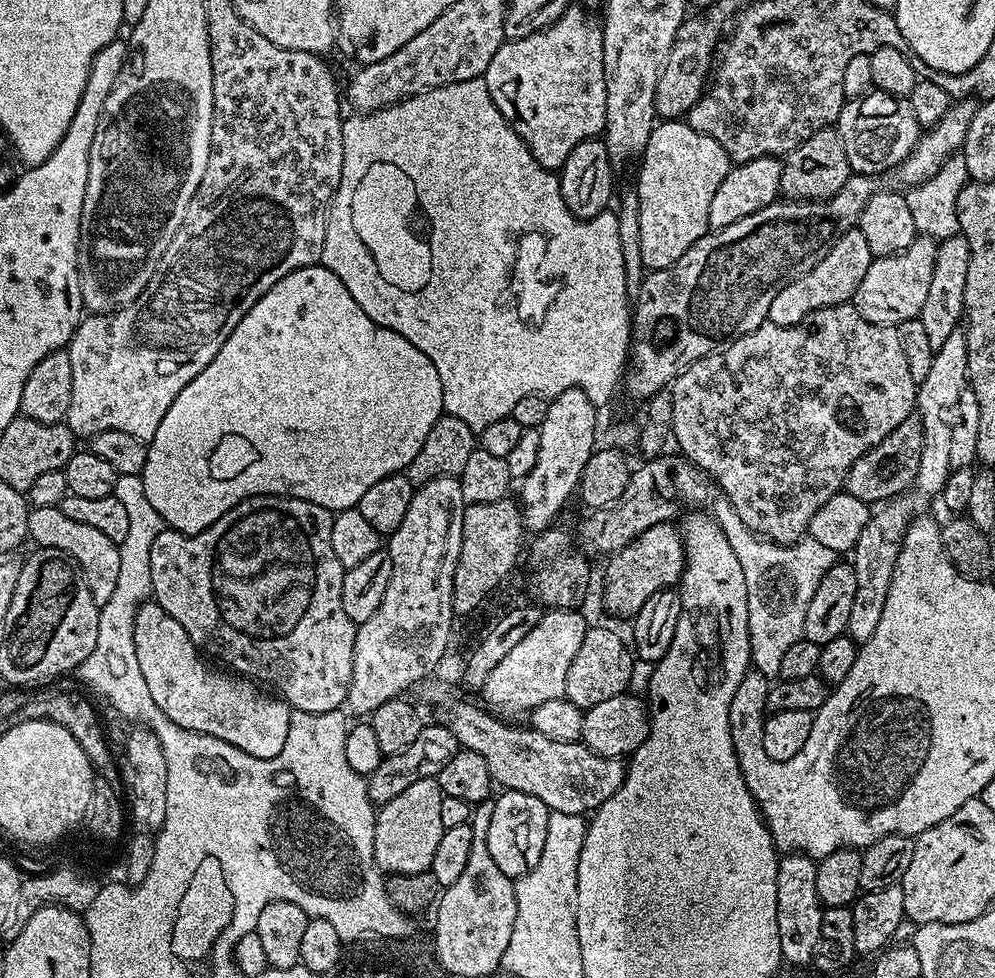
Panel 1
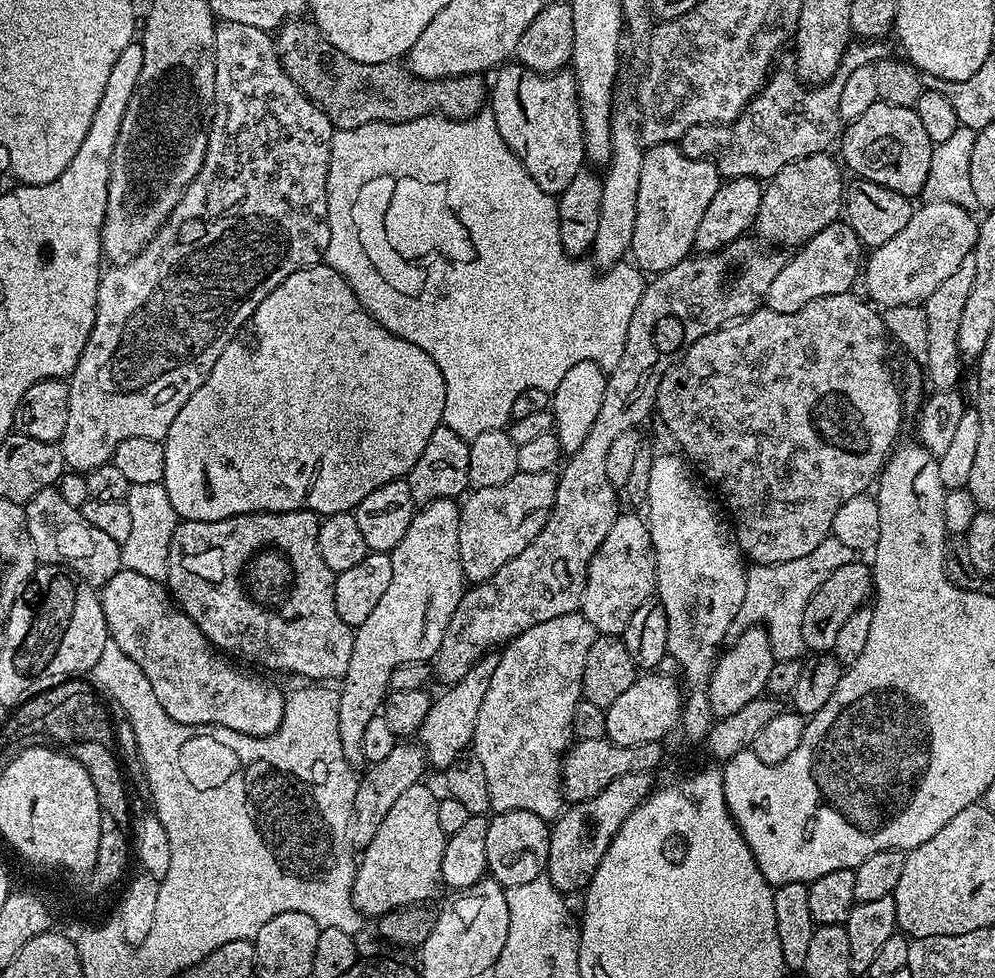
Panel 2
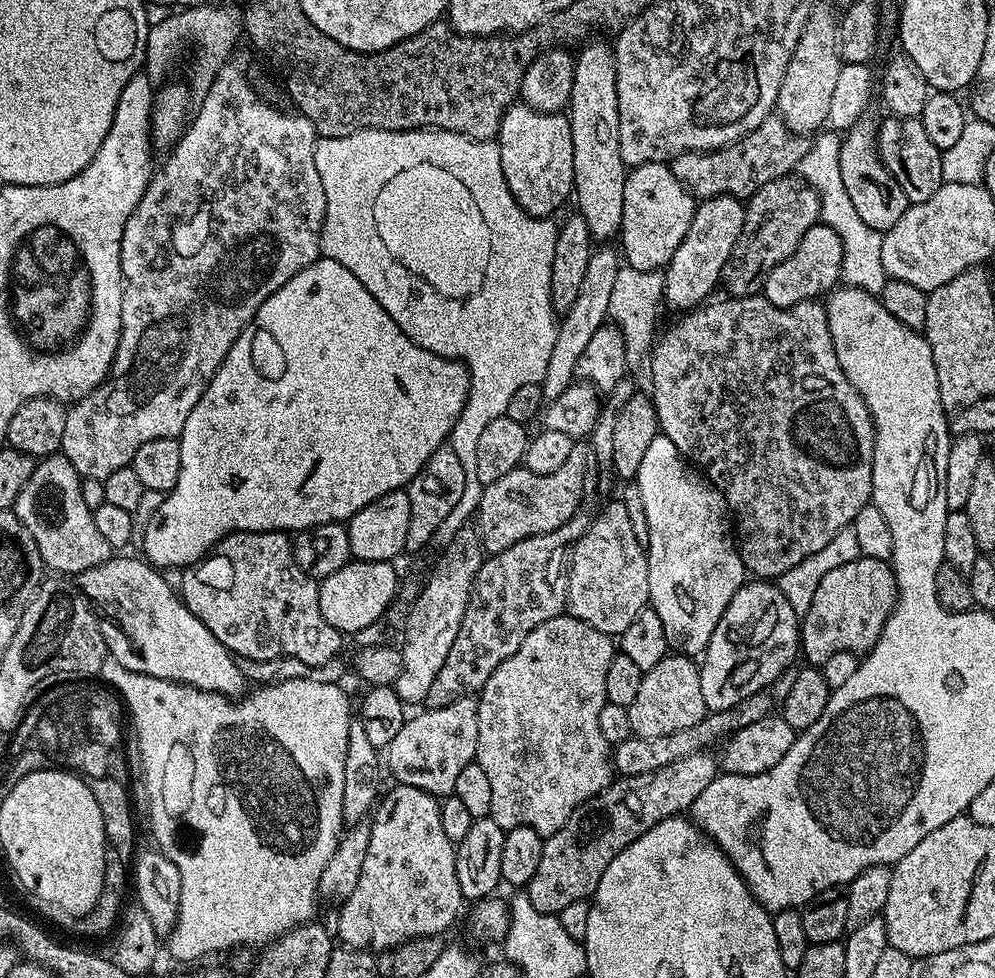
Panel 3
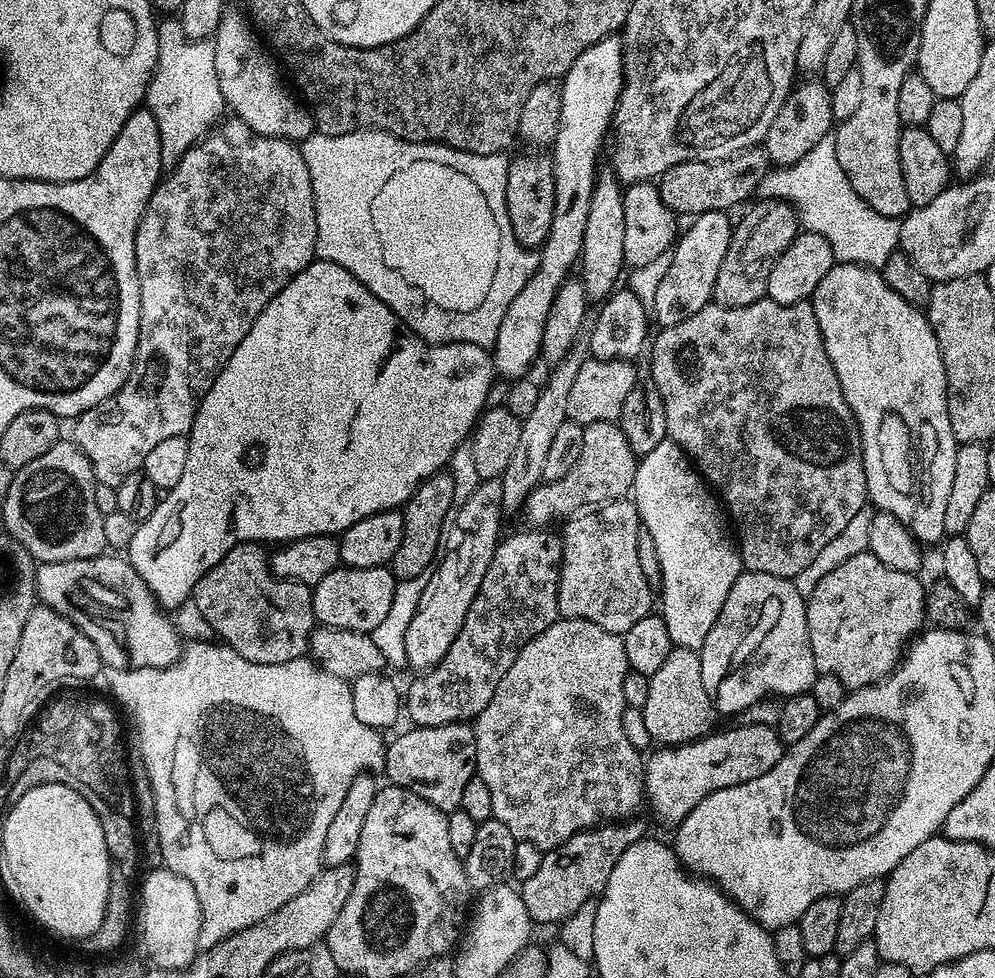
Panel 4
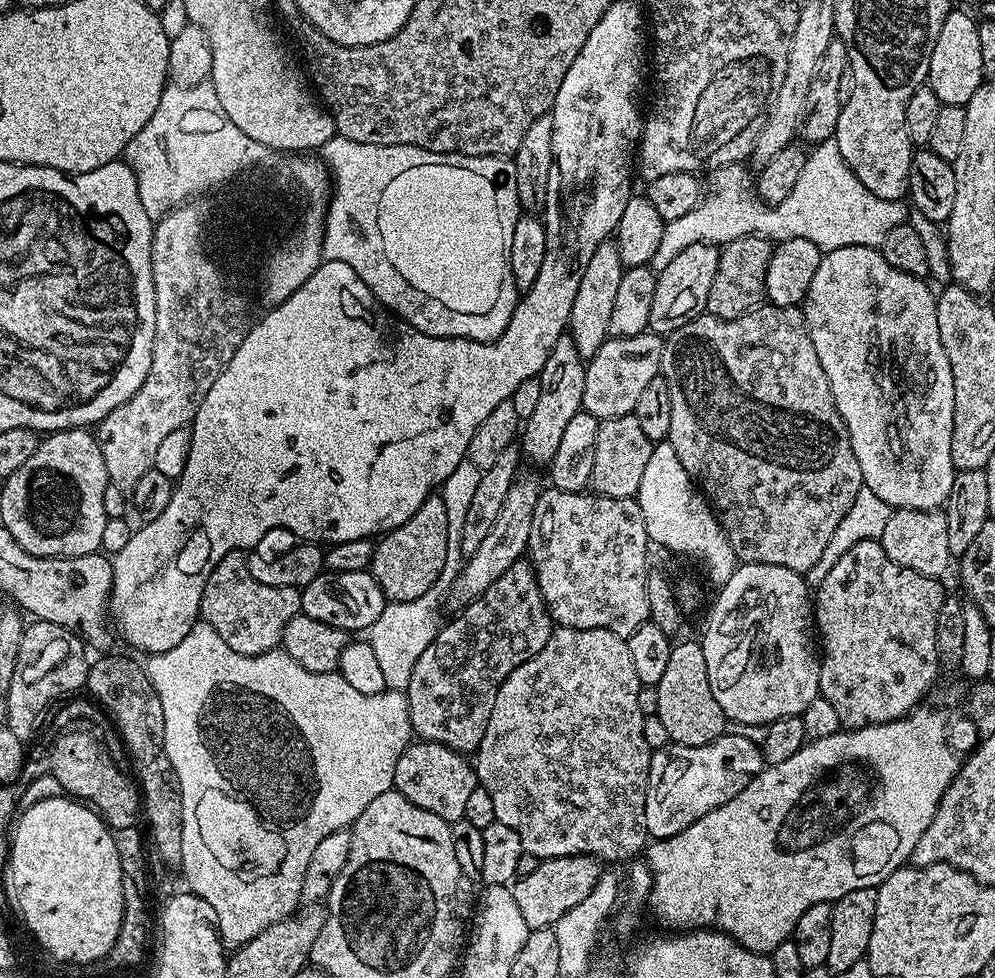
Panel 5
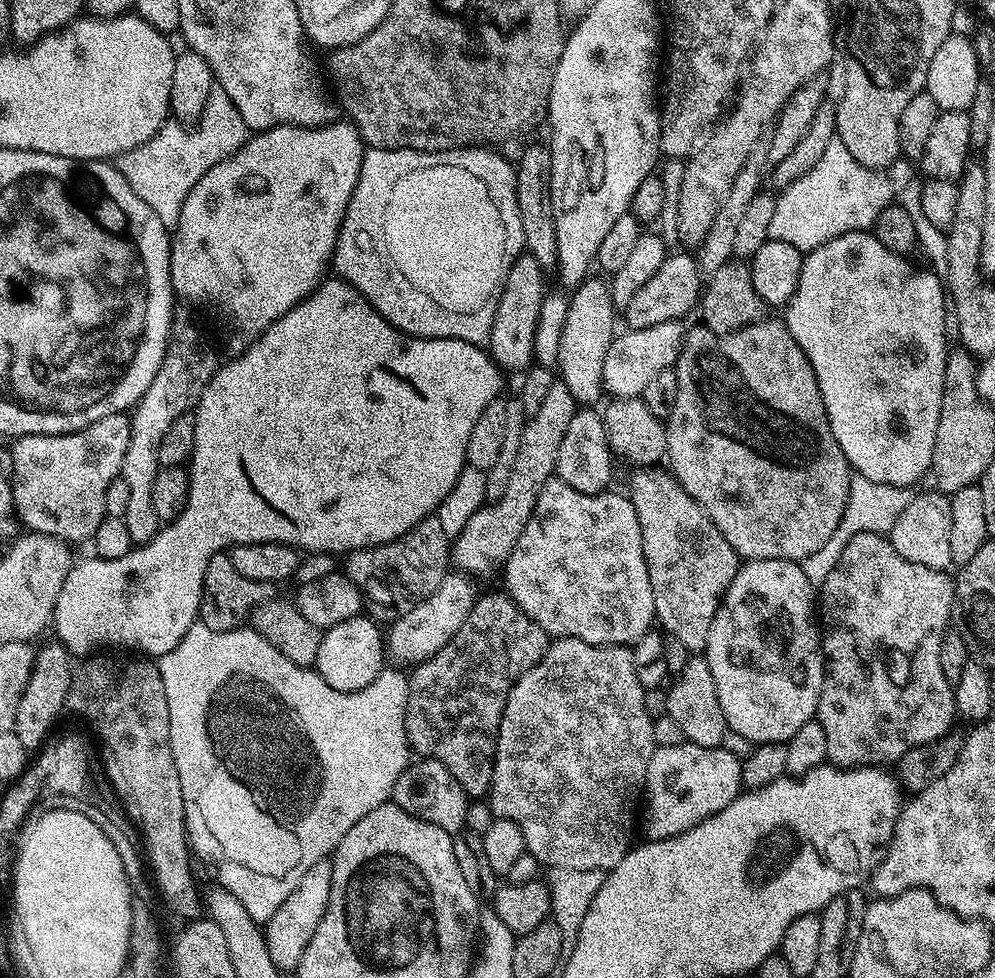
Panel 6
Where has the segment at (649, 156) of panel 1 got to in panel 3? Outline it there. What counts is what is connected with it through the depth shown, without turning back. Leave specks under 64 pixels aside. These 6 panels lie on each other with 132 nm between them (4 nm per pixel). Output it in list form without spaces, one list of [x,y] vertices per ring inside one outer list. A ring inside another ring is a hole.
[[[664,162],[635,165],[626,175],[622,194],[622,222],[618,233],[619,247],[627,267],[658,272],[668,267],[674,250],[682,246],[686,230],[696,213],[698,200],[674,178],[671,167]]]

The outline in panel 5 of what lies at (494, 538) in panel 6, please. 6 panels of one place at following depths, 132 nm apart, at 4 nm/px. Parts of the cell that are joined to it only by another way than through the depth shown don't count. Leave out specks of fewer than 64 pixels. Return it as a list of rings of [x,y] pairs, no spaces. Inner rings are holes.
[[[571,335],[560,336],[558,342],[554,342],[554,350],[550,350],[550,358],[546,358],[546,366],[542,366],[538,377],[542,386],[538,407],[522,424],[522,452],[527,459],[529,456],[544,466],[551,465],[570,418],[574,418],[574,414],[584,407],[582,389],[586,386],[585,367],[586,361],[578,354],[578,346],[574,346]]]

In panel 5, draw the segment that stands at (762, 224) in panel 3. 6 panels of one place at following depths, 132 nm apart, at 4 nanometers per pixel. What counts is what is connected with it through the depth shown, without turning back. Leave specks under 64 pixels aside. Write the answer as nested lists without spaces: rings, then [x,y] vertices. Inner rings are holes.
[[[755,235],[734,238],[734,242],[720,248],[718,271],[714,273],[714,282],[710,285],[707,315],[733,320],[742,318],[765,303],[766,266],[770,266],[773,247],[773,241]]]

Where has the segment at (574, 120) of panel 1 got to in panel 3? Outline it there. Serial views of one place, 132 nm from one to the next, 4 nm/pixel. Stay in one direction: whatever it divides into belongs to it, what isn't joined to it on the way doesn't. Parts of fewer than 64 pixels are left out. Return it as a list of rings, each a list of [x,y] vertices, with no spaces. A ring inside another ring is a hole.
[[[523,102],[512,104],[502,118],[498,143],[504,181],[520,209],[528,216],[555,217],[574,192],[574,146],[567,115],[539,112]]]

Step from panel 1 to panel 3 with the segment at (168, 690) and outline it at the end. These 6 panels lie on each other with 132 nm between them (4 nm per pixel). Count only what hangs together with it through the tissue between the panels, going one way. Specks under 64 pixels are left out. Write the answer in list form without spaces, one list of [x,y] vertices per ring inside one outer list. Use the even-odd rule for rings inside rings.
[[[128,554],[113,555],[111,560],[90,570],[78,573],[80,593],[88,599],[100,618],[100,629],[108,647],[108,655],[117,660],[126,670],[141,672],[154,678],[173,680],[175,684],[191,684],[203,692],[219,692],[229,698],[236,698],[245,691],[244,672],[239,668],[237,657],[229,652],[210,630],[184,605],[177,589],[164,581],[165,573],[149,564],[147,559],[131,560]]]

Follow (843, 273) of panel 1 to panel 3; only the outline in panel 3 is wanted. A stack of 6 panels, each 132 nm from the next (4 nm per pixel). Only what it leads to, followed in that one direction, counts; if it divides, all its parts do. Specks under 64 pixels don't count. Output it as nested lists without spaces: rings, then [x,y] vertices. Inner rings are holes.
[[[817,222],[814,226],[810,226],[810,230],[806,230],[806,234],[802,234],[802,242],[798,242],[798,250],[794,250],[790,258],[778,262],[778,266],[770,270],[762,295],[774,306],[783,308],[823,297],[841,283],[843,257],[842,238],[838,238],[838,234],[828,224]]]

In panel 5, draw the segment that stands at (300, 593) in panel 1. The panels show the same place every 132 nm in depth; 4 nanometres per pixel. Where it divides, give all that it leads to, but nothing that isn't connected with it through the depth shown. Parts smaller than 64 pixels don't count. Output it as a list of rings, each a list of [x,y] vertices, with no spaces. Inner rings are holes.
[[[240,550],[226,554],[222,562],[214,566],[202,590],[199,619],[205,624],[214,626],[214,630],[218,630],[218,638],[222,638],[222,642],[226,642],[230,650],[238,650],[238,654],[261,656],[279,649],[284,638],[286,622],[290,622],[290,618],[298,615],[301,615],[300,589],[290,586],[266,586],[266,582],[258,582],[258,578],[254,578],[254,574],[248,568],[245,553]]]

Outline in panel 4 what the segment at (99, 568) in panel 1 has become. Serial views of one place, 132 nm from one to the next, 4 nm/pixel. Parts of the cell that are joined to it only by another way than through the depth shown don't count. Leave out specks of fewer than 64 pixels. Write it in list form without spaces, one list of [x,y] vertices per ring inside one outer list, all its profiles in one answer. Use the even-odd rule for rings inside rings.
[[[61,442],[50,446],[50,450],[46,450],[42,458],[34,458],[30,466],[15,469],[10,482],[10,494],[6,494],[6,506],[2,510],[4,524],[8,527],[7,535],[17,540],[40,564],[105,555],[106,534],[102,531],[104,515],[94,502],[96,485],[96,475],[92,473],[90,462],[75,443]]]

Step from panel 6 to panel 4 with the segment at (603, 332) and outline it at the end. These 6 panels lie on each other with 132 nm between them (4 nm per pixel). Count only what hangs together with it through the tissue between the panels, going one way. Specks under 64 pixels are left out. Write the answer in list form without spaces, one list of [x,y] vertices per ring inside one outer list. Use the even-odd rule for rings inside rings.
[[[601,171],[596,178],[596,188],[590,198],[590,210],[586,222],[586,234],[582,238],[582,250],[578,261],[578,279],[584,286],[584,293],[592,302],[603,302],[612,295],[617,287],[616,279],[625,271],[622,242],[626,235],[626,210],[622,185],[616,179],[615,171]]]

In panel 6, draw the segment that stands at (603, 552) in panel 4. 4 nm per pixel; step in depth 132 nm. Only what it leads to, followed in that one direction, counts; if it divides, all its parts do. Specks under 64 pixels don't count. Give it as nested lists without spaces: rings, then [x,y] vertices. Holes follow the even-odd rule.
[[[553,478],[542,486],[542,494],[538,494],[538,502],[534,506],[534,514],[530,522],[526,522],[526,530],[522,530],[522,538],[514,546],[514,550],[508,556],[508,560],[502,566],[504,572],[504,584],[507,595],[522,609],[549,637],[573,636],[579,640],[585,640],[591,644],[623,644],[631,646],[638,642],[647,632],[653,631],[656,611],[654,610],[654,590],[650,584],[648,563],[644,553],[642,542],[642,526],[638,522],[638,514],[634,510],[631,499],[627,495],[619,496],[615,490],[599,492],[598,494],[582,494],[574,490],[574,486],[566,486],[559,478]]]

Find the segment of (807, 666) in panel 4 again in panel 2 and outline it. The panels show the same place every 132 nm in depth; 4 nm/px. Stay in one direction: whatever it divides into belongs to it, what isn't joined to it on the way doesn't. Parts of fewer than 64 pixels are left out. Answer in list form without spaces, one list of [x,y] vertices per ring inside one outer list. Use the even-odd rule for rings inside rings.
[[[763,627],[743,629],[730,645],[732,646],[725,653],[723,651],[717,659],[717,664],[712,670],[711,682],[708,683],[708,707],[717,719],[736,714],[753,698],[761,695],[776,661],[768,634]]]

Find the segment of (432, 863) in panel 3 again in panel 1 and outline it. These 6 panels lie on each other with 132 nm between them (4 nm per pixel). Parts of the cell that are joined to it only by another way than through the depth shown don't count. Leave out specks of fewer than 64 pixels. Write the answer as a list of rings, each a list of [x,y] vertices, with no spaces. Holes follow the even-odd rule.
[[[436,778],[419,780],[398,798],[390,798],[377,811],[376,829],[374,830],[374,858],[380,871],[385,874],[418,874],[429,871],[434,862],[434,850],[438,850],[438,842],[442,842],[444,827],[442,826],[442,798],[444,792],[440,781]]]

